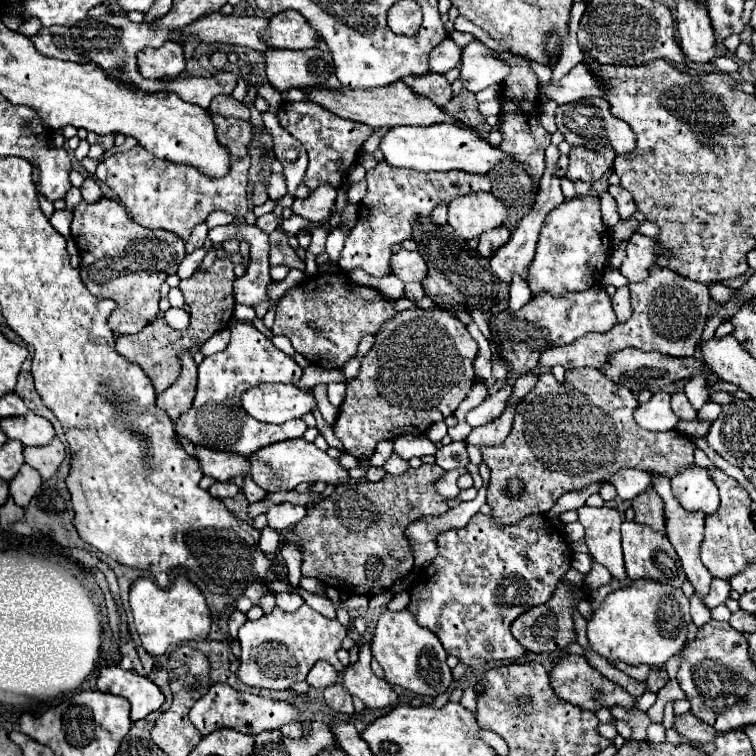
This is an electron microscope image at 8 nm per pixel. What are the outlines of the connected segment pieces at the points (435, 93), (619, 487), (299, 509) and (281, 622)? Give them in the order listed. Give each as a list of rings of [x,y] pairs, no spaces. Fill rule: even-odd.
[[[430,72],[424,76],[406,76],[402,82],[408,84],[408,88],[412,88],[416,94],[430,98],[438,108],[444,108],[452,98],[450,84],[442,74]]]
[[[624,468],[624,470],[616,472],[616,476],[612,476],[610,484],[616,488],[616,492],[622,500],[632,500],[640,492],[644,492],[646,488],[652,486],[652,476],[644,470]]]
[[[276,504],[266,512],[268,526],[276,532],[294,528],[294,524],[298,524],[304,516],[306,516],[306,508],[296,504]]]
[[[302,604],[296,612],[284,612],[276,606],[270,614],[264,614],[256,622],[248,620],[238,630],[238,640],[242,646],[238,678],[260,690],[288,690],[292,684],[302,682],[318,660],[330,662],[340,674],[344,666],[336,652],[342,648],[342,640],[348,636],[348,630],[350,628],[342,626],[336,618],[324,618],[306,604]]]

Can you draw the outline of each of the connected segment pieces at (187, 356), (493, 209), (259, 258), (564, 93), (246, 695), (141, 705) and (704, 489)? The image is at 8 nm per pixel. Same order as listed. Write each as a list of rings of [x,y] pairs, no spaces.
[[[190,352],[180,354],[180,364],[182,364],[182,372],[176,380],[176,384],[172,384],[168,390],[156,394],[156,404],[168,412],[168,416],[172,420],[176,420],[182,412],[186,412],[192,404],[192,396],[196,392],[196,364],[192,360]]]
[[[472,192],[468,196],[458,196],[448,204],[448,224],[464,240],[498,228],[504,224],[504,220],[506,206],[490,192]]]
[[[246,222],[218,226],[208,232],[208,238],[212,242],[226,242],[226,240],[238,240],[248,242],[250,246],[250,264],[248,274],[234,280],[234,298],[240,304],[256,306],[258,302],[266,300],[266,288],[270,278],[270,266],[268,266],[268,234],[262,232],[258,226],[250,226]]]
[[[576,64],[560,82],[554,80],[550,80],[548,84],[540,82],[540,94],[554,100],[556,104],[568,104],[590,96],[604,98],[604,92],[598,88],[596,78],[590,74],[586,64]]]
[[[214,684],[206,696],[202,696],[190,710],[190,722],[200,730],[202,736],[214,732],[216,728],[232,728],[236,732],[256,736],[262,730],[274,730],[288,722],[298,722],[300,712],[296,706],[290,706],[280,700],[270,700],[254,696],[250,692],[238,692],[228,684]]]
[[[108,666],[100,670],[98,690],[126,698],[132,704],[130,718],[134,722],[146,718],[150,712],[158,710],[164,704],[164,694],[154,682],[132,670],[126,672],[120,666]]]
[[[694,464],[672,478],[672,492],[676,500],[692,512],[702,510],[704,514],[714,514],[720,504],[718,488],[714,486],[708,470]]]

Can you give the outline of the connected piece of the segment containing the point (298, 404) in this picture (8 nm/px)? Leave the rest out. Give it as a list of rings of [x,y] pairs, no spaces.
[[[258,384],[244,392],[240,402],[252,418],[268,424],[284,424],[316,406],[314,394],[308,394],[294,384]]]

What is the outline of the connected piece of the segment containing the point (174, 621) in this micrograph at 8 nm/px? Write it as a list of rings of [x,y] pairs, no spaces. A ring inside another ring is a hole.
[[[176,576],[172,586],[166,590],[160,588],[150,578],[136,578],[130,588],[130,608],[134,614],[134,622],[136,622],[142,646],[152,656],[164,654],[172,644],[180,644],[188,640],[194,640],[194,642],[206,640],[212,624],[202,592],[186,576]]]

